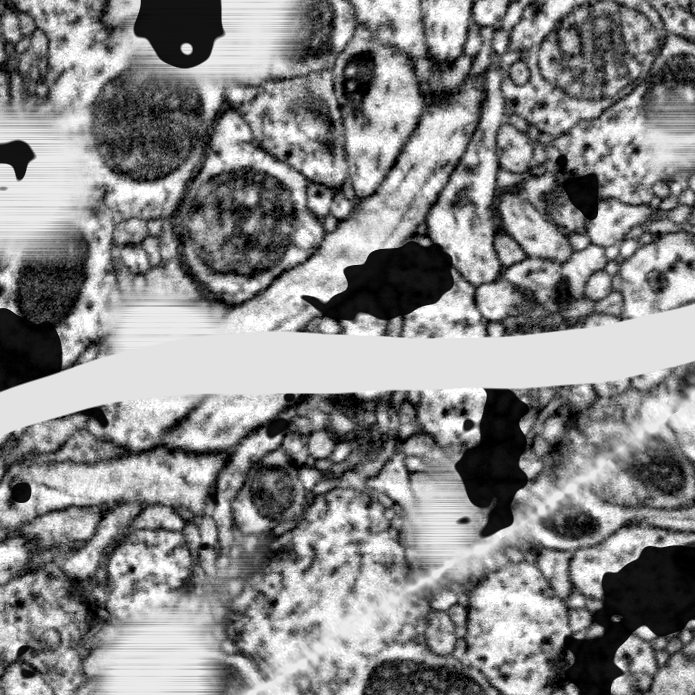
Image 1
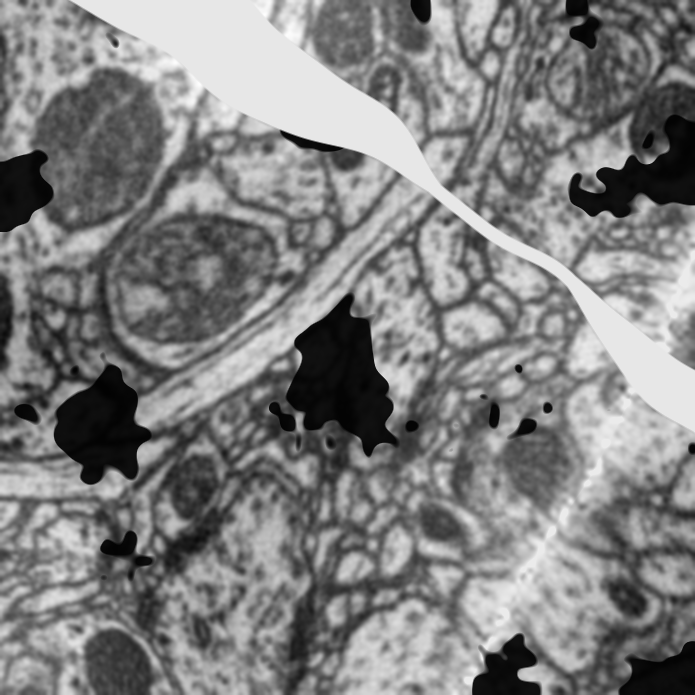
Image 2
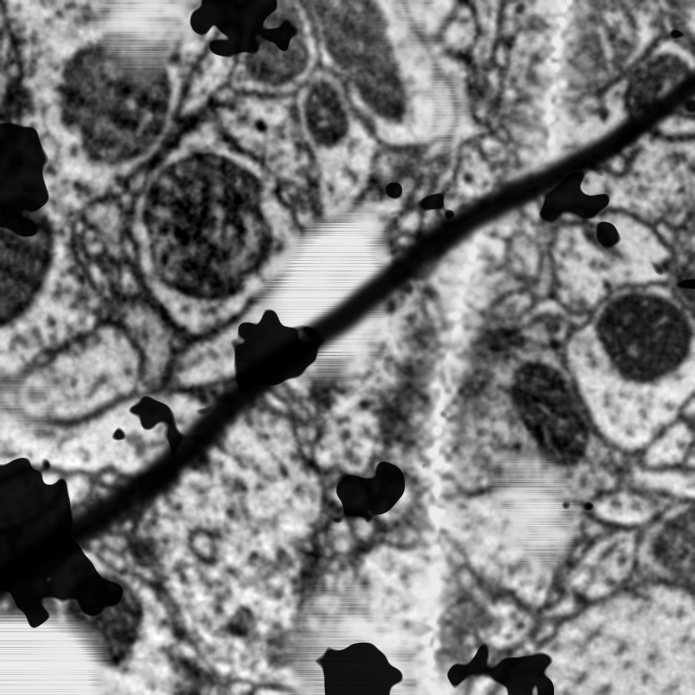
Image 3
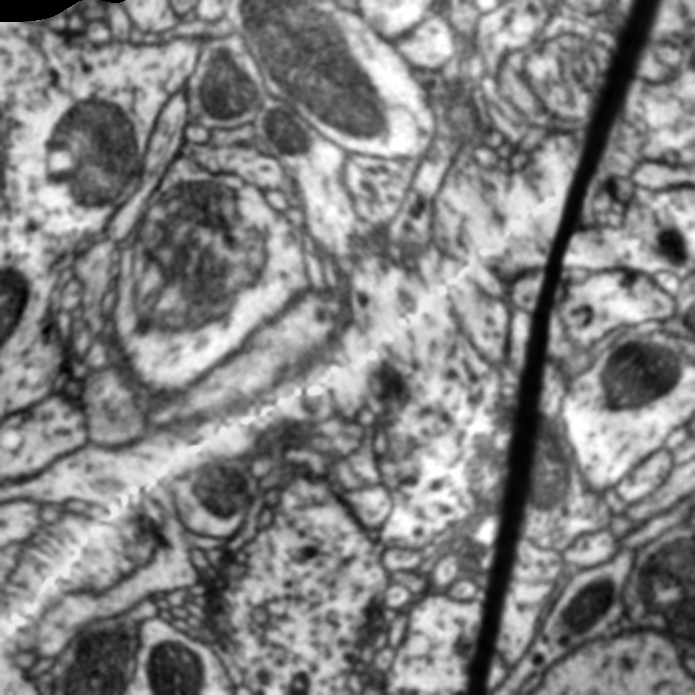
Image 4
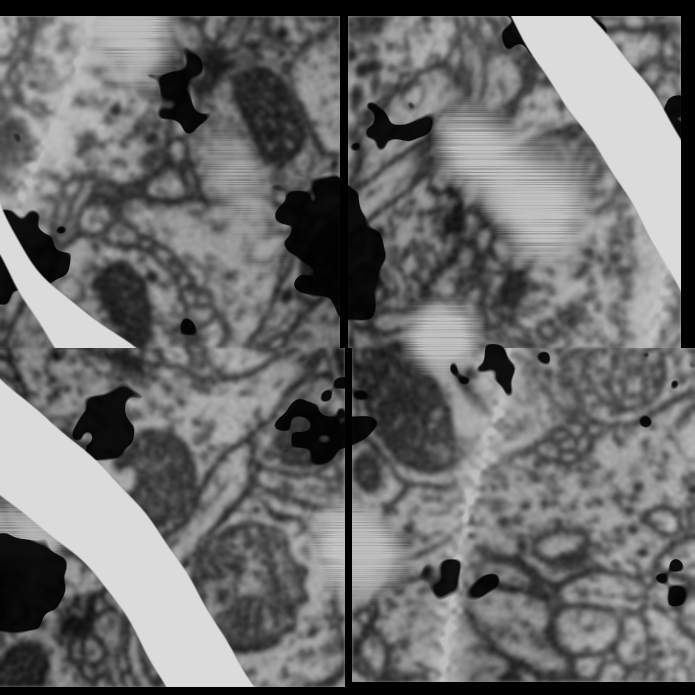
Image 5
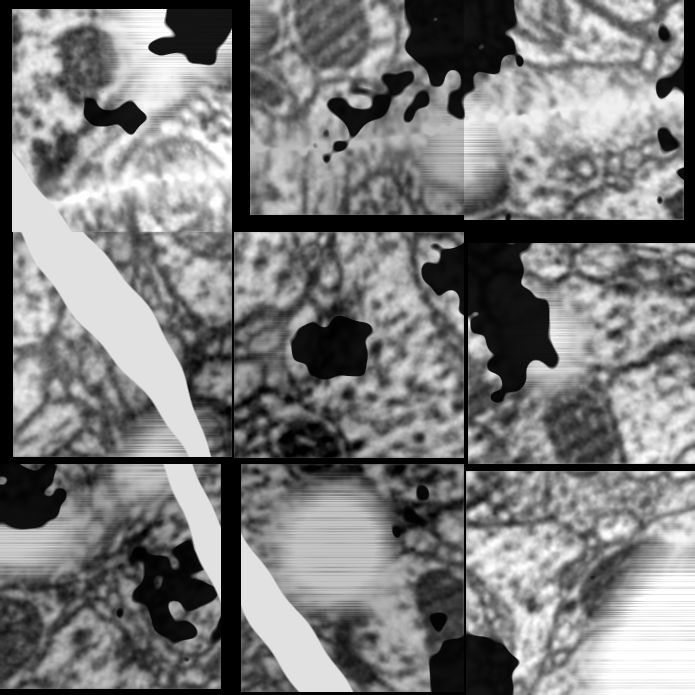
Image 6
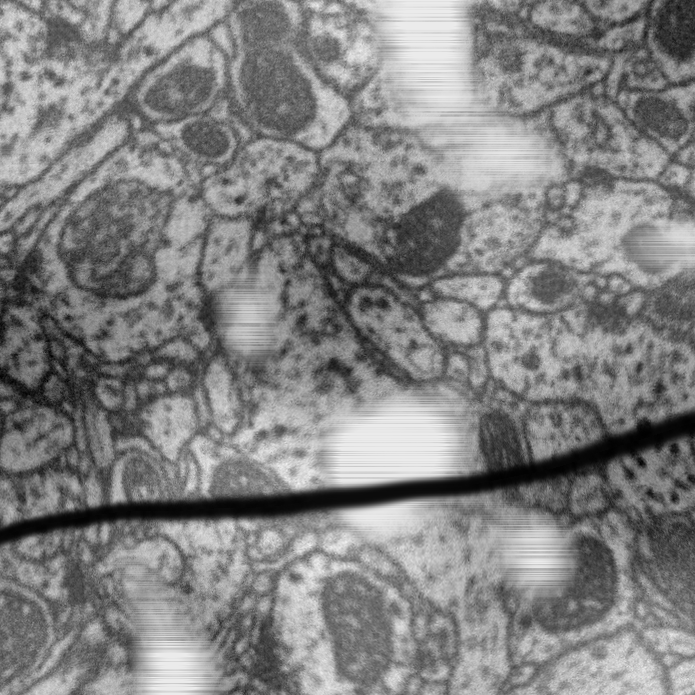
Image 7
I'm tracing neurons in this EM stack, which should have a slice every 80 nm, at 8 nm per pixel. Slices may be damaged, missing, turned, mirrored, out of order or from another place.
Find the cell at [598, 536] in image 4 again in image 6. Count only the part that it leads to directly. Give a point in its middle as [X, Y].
[618, 527]

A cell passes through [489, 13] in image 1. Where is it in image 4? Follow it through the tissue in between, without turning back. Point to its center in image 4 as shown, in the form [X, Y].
[430, 46]

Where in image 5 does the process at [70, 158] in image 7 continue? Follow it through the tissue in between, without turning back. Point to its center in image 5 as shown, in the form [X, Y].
[232, 479]

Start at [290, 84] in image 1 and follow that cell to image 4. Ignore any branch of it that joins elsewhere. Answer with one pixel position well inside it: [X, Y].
[222, 156]

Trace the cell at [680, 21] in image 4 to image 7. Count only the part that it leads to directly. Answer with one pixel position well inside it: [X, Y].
[554, 14]

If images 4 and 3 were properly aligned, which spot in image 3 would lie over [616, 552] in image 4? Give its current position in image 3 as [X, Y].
[635, 518]

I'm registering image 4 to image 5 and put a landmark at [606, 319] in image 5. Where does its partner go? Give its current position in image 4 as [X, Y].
[294, 617]

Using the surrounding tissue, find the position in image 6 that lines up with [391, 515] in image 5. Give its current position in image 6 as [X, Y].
[321, 115]

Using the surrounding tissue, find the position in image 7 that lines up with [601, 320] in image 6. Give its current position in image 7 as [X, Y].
[522, 347]

